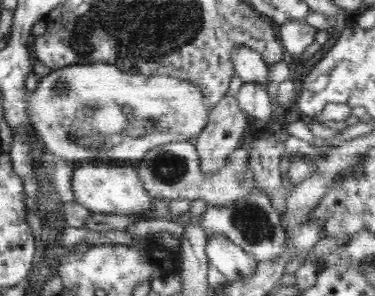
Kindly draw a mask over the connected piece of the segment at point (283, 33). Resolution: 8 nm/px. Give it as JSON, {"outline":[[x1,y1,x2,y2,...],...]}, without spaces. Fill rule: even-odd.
{"outline":[[305,19,291,20,277,27,279,42,289,58,296,58,315,40,317,29]]}

